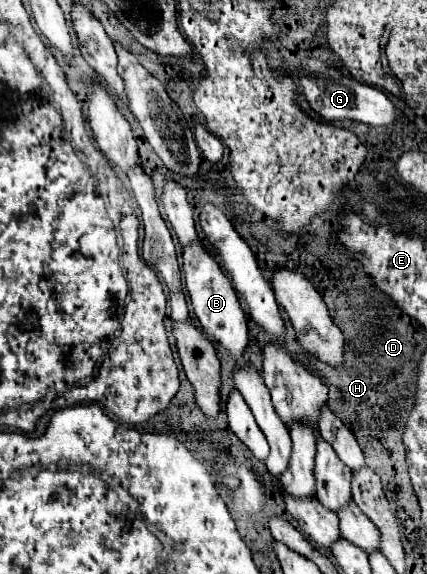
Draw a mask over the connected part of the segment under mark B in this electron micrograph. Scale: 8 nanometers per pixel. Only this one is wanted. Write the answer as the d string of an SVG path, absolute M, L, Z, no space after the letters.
M191 244L191 248L183 248L183 272L195 316L201 322L203 332L219 342L225 350L229 350L237 364L243 364L243 354L247 348L247 320L243 308L239 306L239 298L231 280L219 268L217 260L203 248L203 244Z

